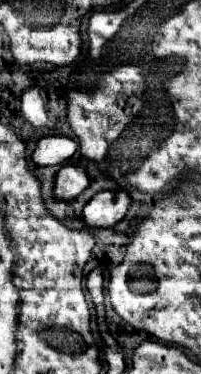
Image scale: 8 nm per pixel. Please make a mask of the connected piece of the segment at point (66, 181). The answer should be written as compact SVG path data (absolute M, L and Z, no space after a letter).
M66 165L58 171L54 181L54 199L56 201L72 201L88 187L88 175L82 167Z

